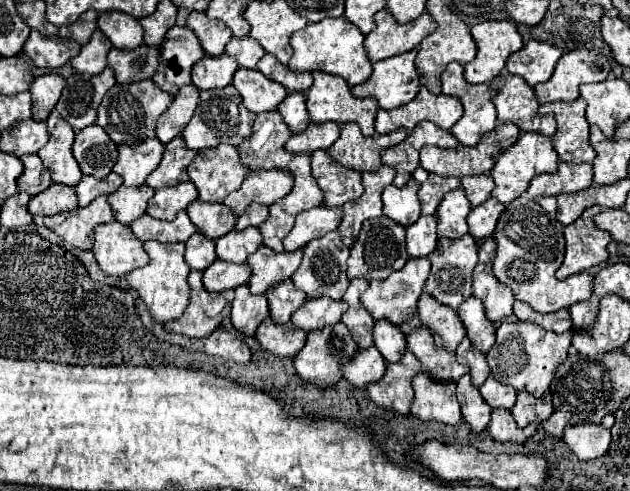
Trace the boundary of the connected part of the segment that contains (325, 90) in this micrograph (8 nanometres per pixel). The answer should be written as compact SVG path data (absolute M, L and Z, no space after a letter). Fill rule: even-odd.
M314 71L312 77L314 77L314 83L306 93L306 97L308 97L306 107L308 107L308 113L310 113L310 121L314 121L314 123L336 121L340 125L354 121L354 123L360 125L364 137L376 135L376 131L374 131L374 119L376 119L376 111L378 111L378 101L376 99L354 97L350 93L350 85L338 75L326 75L324 71Z

